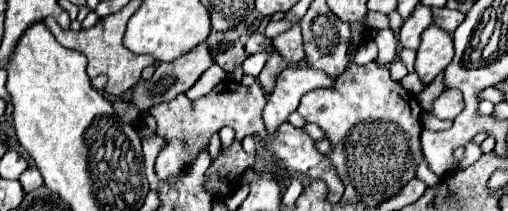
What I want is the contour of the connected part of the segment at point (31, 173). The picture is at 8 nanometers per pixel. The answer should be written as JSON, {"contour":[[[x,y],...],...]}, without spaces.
{"contour":[[[29,166],[21,176],[19,176],[19,182],[23,186],[23,192],[31,192],[39,186],[43,186],[43,176],[41,172],[35,168],[35,166]]]}

